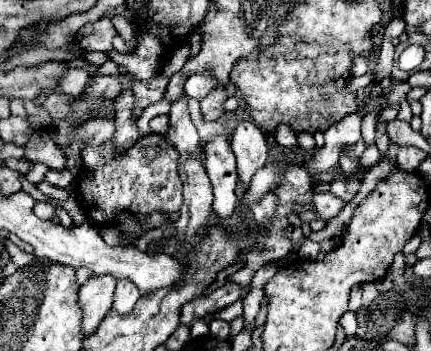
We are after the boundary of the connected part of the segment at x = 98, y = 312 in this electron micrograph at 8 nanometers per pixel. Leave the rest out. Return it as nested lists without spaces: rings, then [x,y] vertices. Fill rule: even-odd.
[[[93,275],[79,289],[79,305],[83,309],[83,335],[91,335],[107,311],[113,305],[113,293],[117,287],[117,277],[113,275]]]

